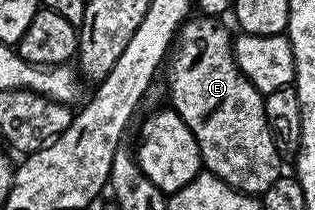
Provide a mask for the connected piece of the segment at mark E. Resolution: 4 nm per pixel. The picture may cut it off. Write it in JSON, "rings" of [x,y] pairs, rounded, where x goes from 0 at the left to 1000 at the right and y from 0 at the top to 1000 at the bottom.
{"rings":[[[603,86],[575,119],[575,143],[562,157],[556,224],[546,233],[543,262],[530,286],[530,343],[537,324],[537,457],[549,471],[543,481],[543,510],[549,529],[575,548],[581,581],[594,581],[606,638],[619,638],[625,690],[638,719],[638,776],[660,814],[673,819],[679,838],[695,843],[708,867],[730,876],[737,895],[756,895],[762,914],[838,924],[895,838],[898,800],[892,800],[892,776],[898,776],[898,748],[879,719],[876,676],[867,671],[860,600],[848,600],[841,462],[822,429],[810,429],[810,410],[797,410],[797,390],[759,333],[759,314],[746,295],[746,257],[740,252],[743,176],[737,167],[727,171],[724,143],[702,110],[705,100],[689,86]]]}

